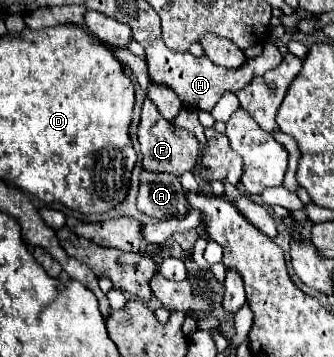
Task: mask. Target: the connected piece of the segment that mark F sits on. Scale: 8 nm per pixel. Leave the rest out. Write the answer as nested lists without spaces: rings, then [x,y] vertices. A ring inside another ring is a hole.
[[[144,98],[144,104],[142,104],[142,120],[140,120],[140,128],[138,128],[138,140],[142,146],[144,170],[150,170],[150,172],[168,172],[168,174],[180,176],[186,170],[194,170],[194,166],[200,158],[198,140],[186,130],[174,132],[170,128],[170,122],[166,122],[160,116],[160,112],[154,108],[154,102],[150,98]]]

